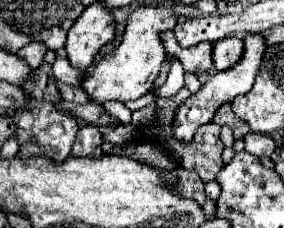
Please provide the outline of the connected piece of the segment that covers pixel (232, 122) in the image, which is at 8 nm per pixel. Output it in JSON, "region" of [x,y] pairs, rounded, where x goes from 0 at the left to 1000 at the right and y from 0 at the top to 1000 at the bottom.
{"region":[[[782,461],[782,469],[761,487],[746,539],[761,539],[761,548],[803,548],[810,566],[838,566],[838,557],[859,548],[859,531],[845,531],[845,522],[817,496],[817,469],[810,469],[810,461]]]}

